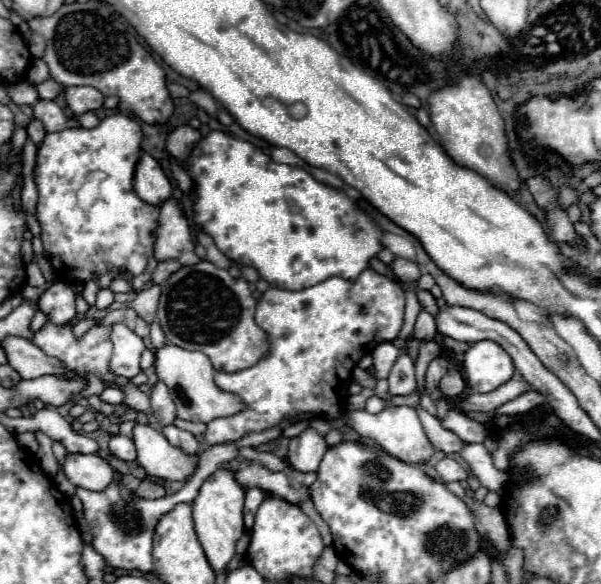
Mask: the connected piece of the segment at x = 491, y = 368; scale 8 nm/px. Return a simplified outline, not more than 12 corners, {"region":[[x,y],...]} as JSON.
{"region":[[494,341],[462,357],[468,387],[490,393],[512,379],[512,357]]}

